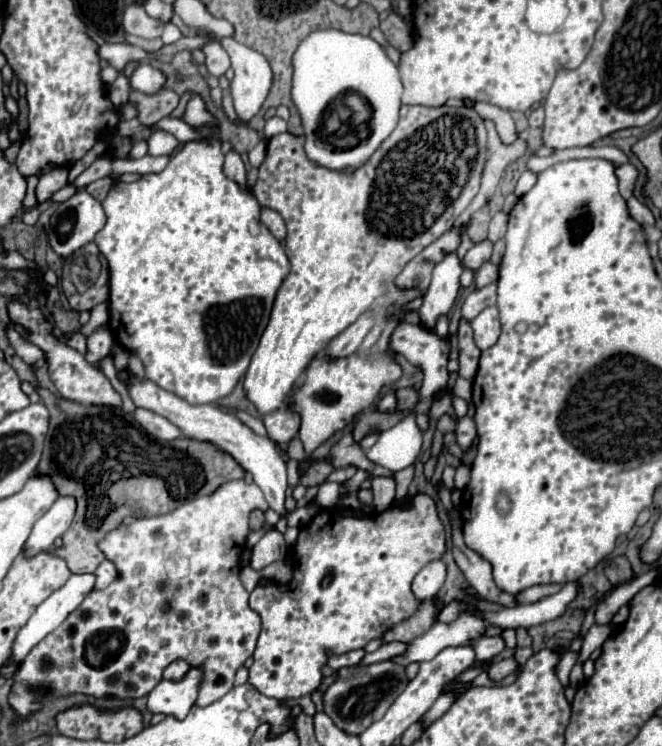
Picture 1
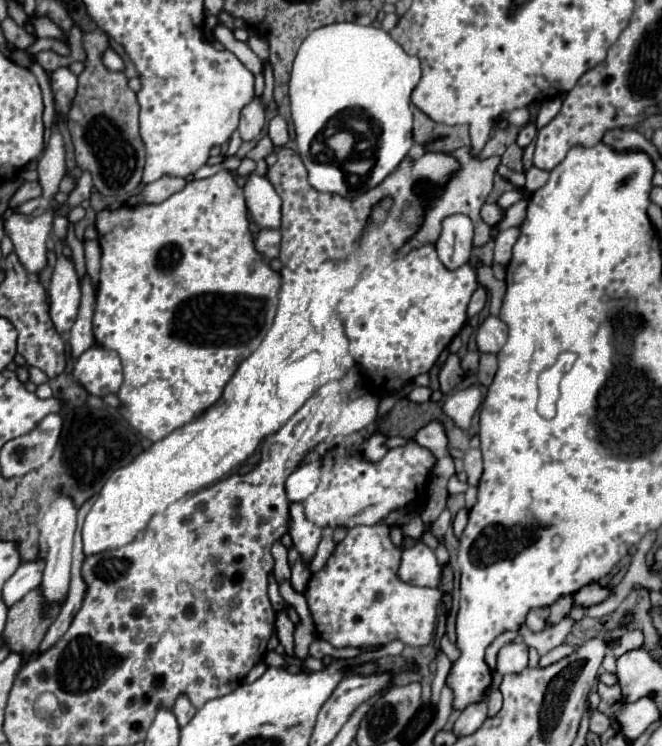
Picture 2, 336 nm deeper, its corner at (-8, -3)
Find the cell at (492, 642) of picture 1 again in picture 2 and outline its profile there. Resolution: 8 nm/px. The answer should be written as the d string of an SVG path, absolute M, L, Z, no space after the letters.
M507 643L497 653L497 671L505 673L519 673L527 667L527 645L525 643Z

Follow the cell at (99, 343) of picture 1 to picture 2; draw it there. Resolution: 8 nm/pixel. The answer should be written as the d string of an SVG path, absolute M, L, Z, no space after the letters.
M91 345L73 365L73 377L97 397L117 393L123 383L119 355L101 345Z

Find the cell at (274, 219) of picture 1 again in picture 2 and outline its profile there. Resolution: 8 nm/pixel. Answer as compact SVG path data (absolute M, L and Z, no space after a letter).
M261 229L255 247L265 259L273 259L279 257L279 243L281 243L281 233L277 229Z

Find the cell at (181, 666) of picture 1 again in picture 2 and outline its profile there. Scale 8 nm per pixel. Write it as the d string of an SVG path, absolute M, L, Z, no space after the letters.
M179 695L179 697L177 697L177 701L175 701L175 705L173 705L173 713L177 715L177 721L179 721L181 727L191 721L191 717L195 715L195 711L197 711L197 709L191 705L191 701L189 701L187 695Z

